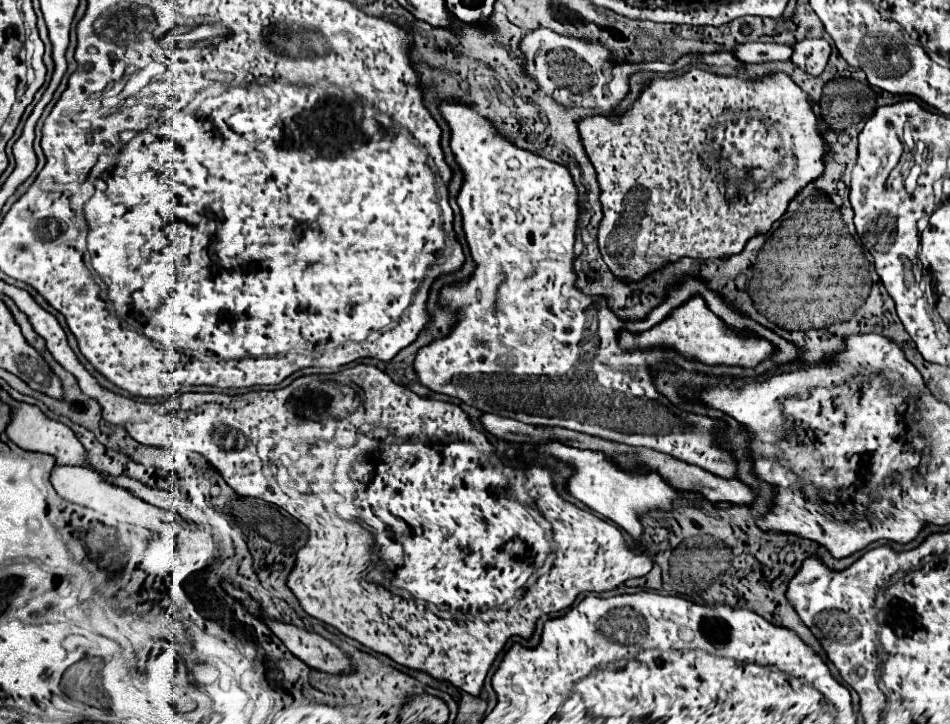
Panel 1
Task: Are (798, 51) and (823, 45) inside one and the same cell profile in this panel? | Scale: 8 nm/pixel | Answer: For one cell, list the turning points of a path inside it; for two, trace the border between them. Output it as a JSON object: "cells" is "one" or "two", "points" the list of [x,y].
{"cells":"one","points":[[813,42]]}

